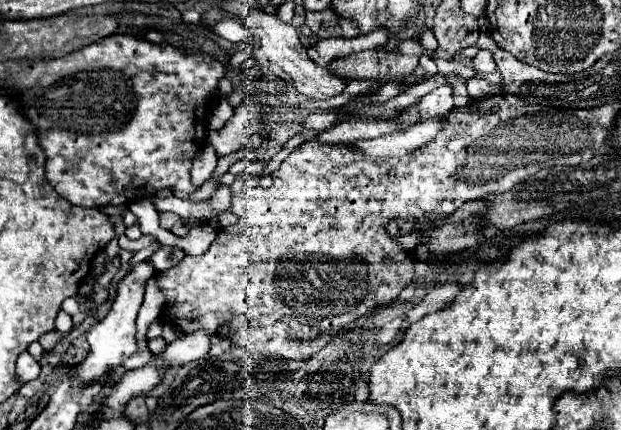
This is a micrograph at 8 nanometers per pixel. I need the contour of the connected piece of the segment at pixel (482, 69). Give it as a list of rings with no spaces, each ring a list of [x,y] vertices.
[[[479,51],[479,53],[473,57],[473,69],[475,69],[479,75],[493,73],[493,71],[495,71],[493,55],[491,55],[489,51]]]

